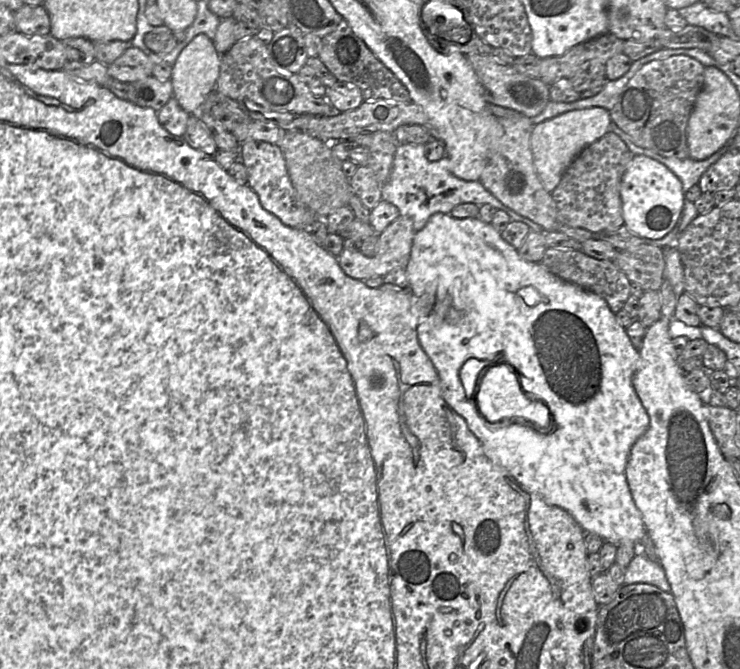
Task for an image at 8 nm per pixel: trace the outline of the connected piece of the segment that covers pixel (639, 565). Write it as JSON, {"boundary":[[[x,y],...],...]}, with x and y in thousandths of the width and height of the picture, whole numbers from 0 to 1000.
{"boundary":[[[865,825],[846,848],[842,873],[877,873],[899,885],[907,885],[905,871],[892,842],[876,836]]]}

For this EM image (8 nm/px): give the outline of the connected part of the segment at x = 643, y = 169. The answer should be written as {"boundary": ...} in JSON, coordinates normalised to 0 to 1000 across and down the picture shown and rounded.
{"boundary":[[[857,232],[839,269],[838,296],[843,336],[864,354],[893,357],[915,336],[926,288],[919,268],[897,245],[872,232]]]}

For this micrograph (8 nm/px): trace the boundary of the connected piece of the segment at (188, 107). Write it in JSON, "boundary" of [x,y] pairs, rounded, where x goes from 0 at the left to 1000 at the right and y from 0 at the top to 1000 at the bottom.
{"boundary":[[[266,51],[242,79],[232,97],[231,123],[234,145],[254,170],[268,169],[269,160],[291,133],[297,108],[299,82],[292,76],[288,60],[278,51]]]}

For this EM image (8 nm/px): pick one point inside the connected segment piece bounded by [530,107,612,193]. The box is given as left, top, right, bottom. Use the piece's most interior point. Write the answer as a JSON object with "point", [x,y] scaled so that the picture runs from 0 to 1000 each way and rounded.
{"point":[750,214]}

